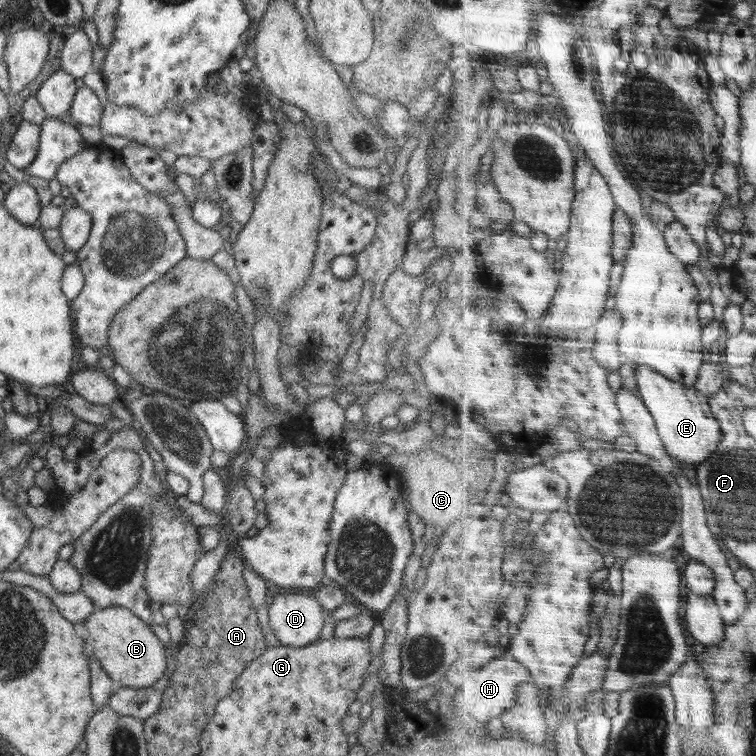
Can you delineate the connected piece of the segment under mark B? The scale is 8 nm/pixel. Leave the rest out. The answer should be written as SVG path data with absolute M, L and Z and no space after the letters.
M119 606L95 608L84 620L84 638L90 656L94 658L116 686L127 688L154 687L165 676L166 645L162 644L151 627L130 610Z

